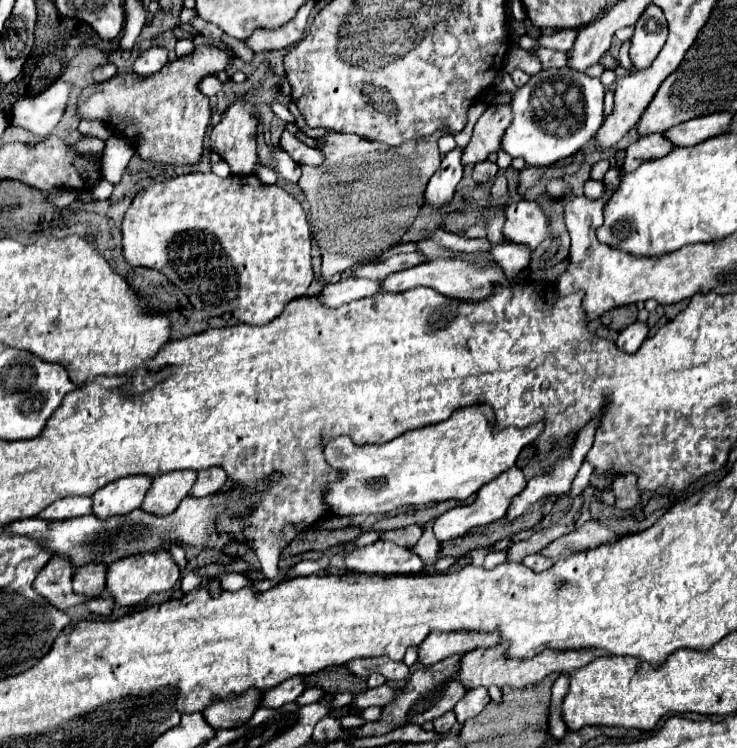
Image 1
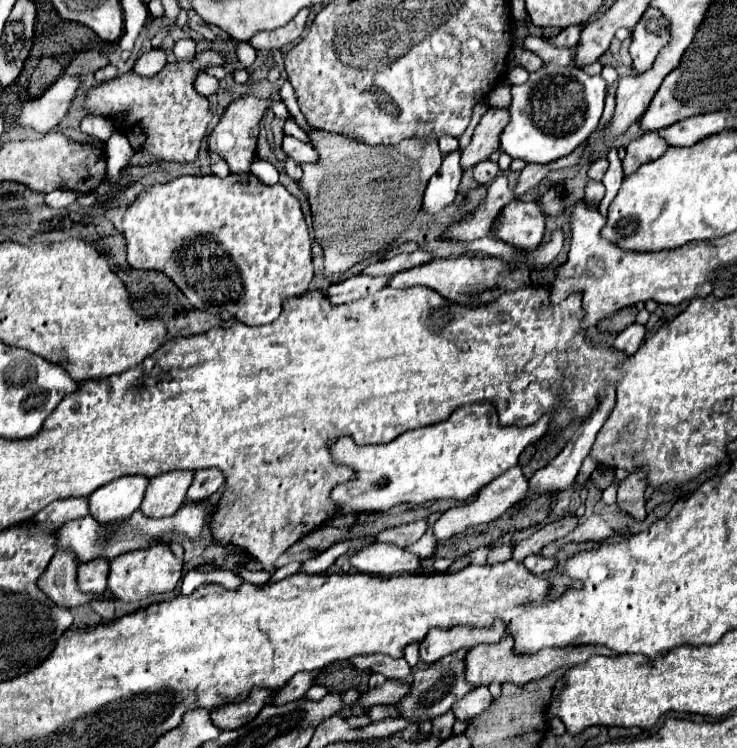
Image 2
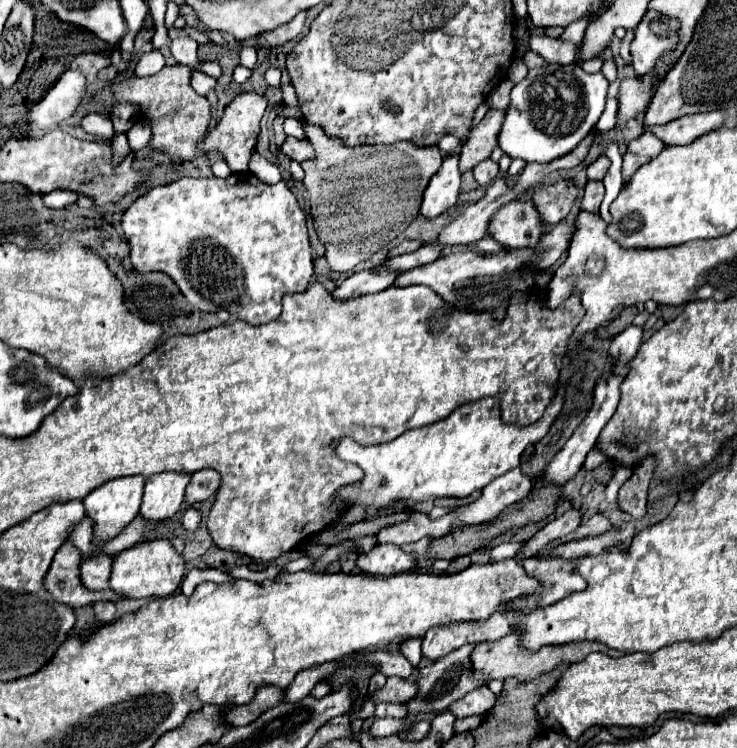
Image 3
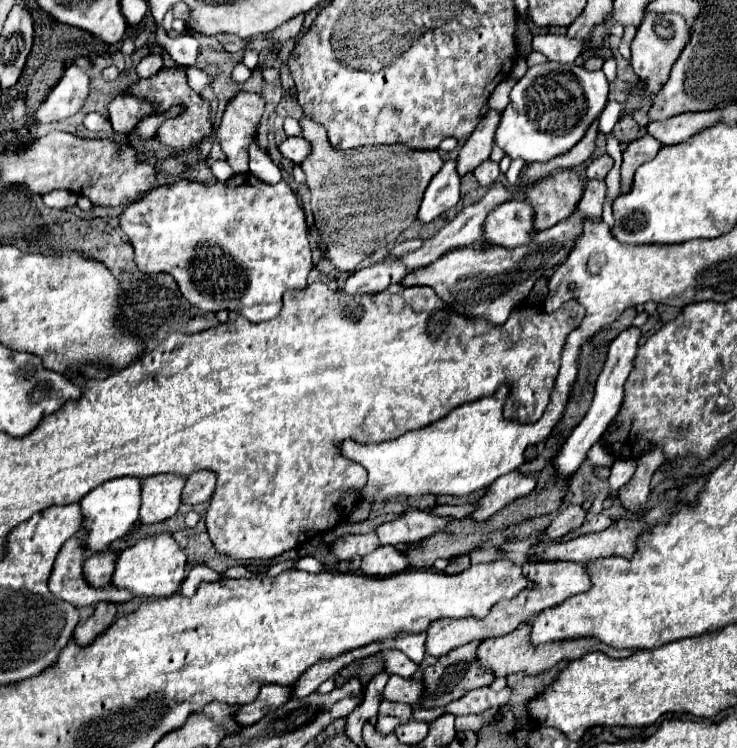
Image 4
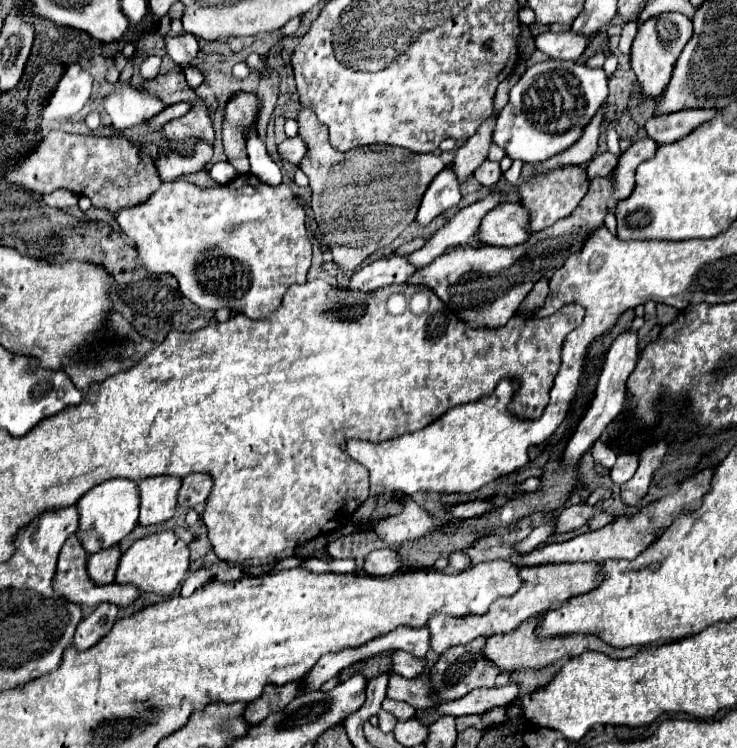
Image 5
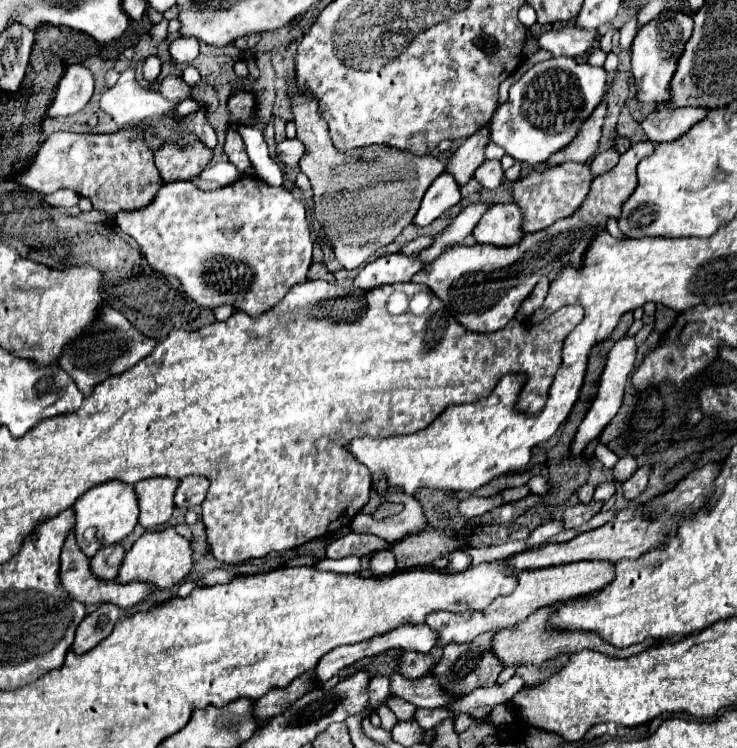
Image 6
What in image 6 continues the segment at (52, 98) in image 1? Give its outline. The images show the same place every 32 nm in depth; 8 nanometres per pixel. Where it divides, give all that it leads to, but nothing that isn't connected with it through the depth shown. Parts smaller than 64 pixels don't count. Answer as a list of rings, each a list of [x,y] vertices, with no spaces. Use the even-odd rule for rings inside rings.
[[[70,64],[64,78],[58,84],[54,104],[48,108],[48,118],[72,116],[80,112],[94,94],[92,72],[82,64]]]

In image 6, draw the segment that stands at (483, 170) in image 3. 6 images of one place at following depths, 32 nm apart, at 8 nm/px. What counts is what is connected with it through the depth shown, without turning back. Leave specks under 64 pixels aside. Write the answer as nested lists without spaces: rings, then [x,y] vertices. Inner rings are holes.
[[[484,160],[482,166],[476,170],[474,178],[488,190],[498,188],[504,180],[504,170],[502,170],[500,160]]]

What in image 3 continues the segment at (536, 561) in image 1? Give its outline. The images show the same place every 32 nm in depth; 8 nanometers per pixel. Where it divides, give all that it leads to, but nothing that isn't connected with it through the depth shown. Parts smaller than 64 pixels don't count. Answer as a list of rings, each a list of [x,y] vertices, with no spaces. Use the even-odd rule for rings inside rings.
[[[532,556],[526,558],[522,566],[532,578],[544,584],[544,592],[540,592],[540,600],[516,600],[512,608],[524,608],[524,612],[528,612],[528,608],[540,608],[540,604],[554,604],[556,600],[568,596],[568,592],[582,592],[586,588],[584,578],[572,572],[570,560]]]

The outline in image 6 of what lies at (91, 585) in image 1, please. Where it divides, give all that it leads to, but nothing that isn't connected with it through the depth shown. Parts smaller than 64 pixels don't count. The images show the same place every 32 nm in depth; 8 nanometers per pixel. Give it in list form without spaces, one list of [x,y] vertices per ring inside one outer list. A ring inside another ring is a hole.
[[[112,544],[96,552],[96,556],[90,560],[92,572],[102,580],[114,580],[118,576],[120,564],[124,560],[124,548],[122,544]]]

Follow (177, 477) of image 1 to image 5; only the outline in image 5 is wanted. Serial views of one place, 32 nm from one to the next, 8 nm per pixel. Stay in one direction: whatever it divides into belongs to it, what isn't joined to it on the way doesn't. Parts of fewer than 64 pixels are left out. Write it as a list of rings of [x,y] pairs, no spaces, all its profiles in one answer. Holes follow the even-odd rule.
[[[156,476],[144,478],[138,482],[140,492],[140,524],[152,526],[166,522],[174,516],[176,510],[176,494],[180,490],[182,480],[172,476]]]

